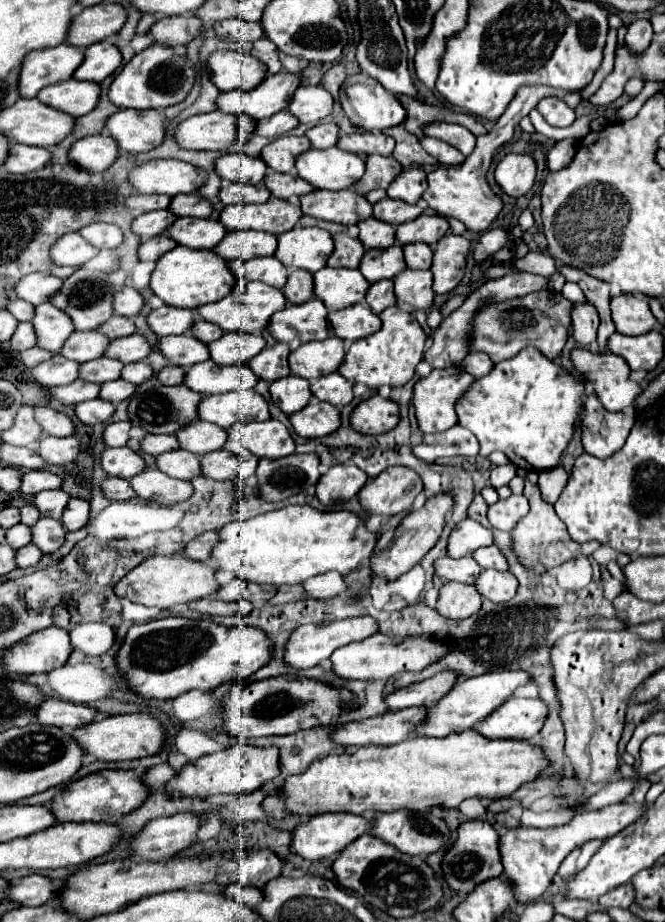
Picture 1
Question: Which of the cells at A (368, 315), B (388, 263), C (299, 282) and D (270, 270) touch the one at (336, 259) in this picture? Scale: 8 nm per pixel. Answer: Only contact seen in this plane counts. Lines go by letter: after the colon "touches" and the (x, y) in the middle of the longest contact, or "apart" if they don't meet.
A: apart
B: touches (361, 258)
C: apart
D: apart

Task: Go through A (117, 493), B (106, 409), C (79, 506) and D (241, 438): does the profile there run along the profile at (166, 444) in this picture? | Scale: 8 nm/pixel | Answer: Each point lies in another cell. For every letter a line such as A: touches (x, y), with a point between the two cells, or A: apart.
A: apart
B: apart
C: apart
D: apart

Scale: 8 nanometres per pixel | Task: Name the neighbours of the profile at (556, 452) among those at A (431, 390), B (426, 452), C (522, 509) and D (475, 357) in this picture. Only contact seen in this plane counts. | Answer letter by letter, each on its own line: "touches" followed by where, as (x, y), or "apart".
A: touches (459, 399)
B: touches (473, 434)
C: apart
D: touches (487, 373)

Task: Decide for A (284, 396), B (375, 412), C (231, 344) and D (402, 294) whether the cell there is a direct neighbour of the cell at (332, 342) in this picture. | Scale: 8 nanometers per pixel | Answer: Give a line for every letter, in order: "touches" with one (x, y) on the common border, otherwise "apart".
A: touches (299, 376)
B: apart
C: apart
D: apart

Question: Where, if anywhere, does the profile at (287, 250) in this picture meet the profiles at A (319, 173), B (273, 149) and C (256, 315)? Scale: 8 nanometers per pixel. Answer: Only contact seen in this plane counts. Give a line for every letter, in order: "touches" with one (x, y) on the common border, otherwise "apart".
A: apart
B: apart
C: apart

